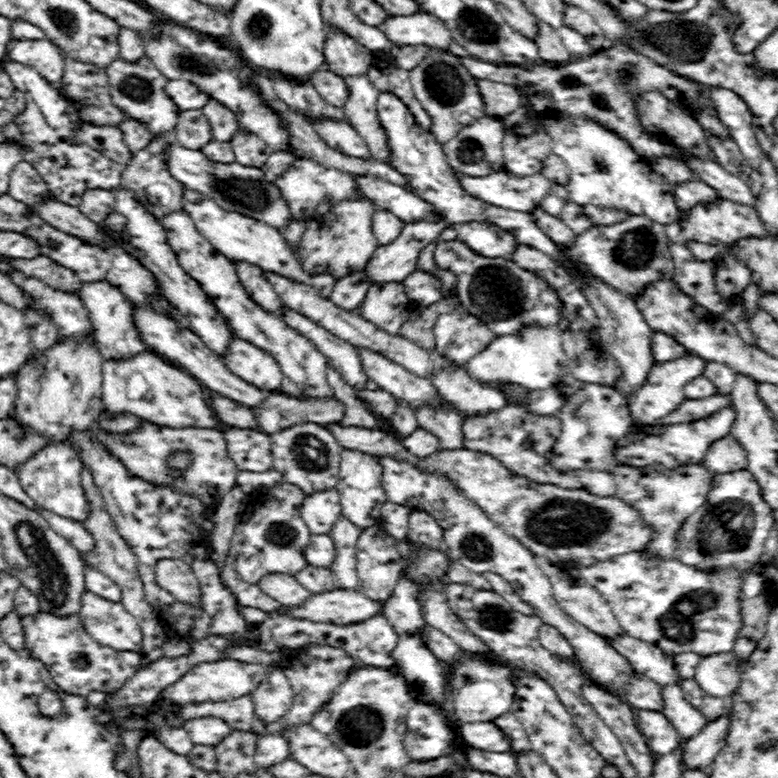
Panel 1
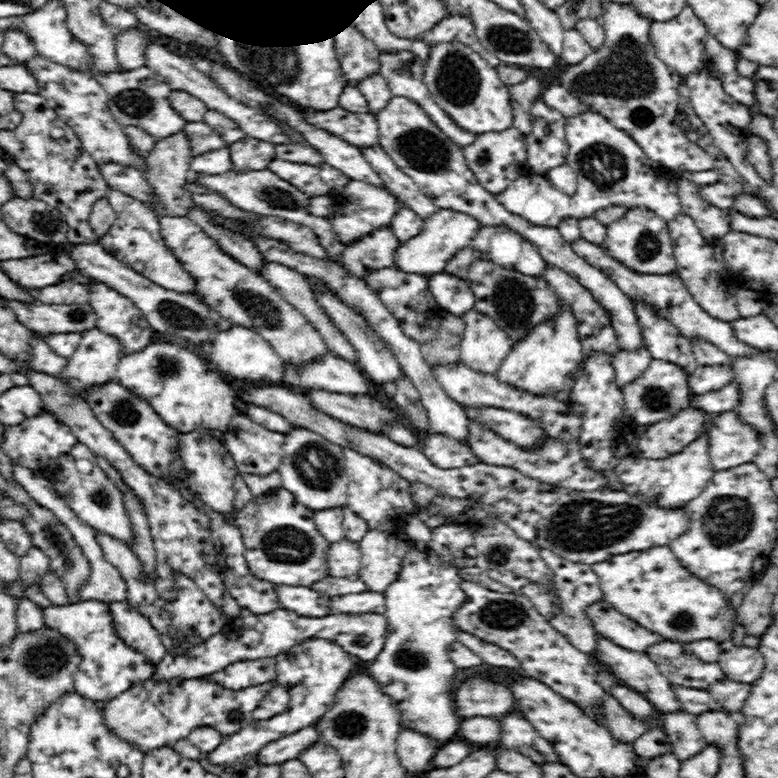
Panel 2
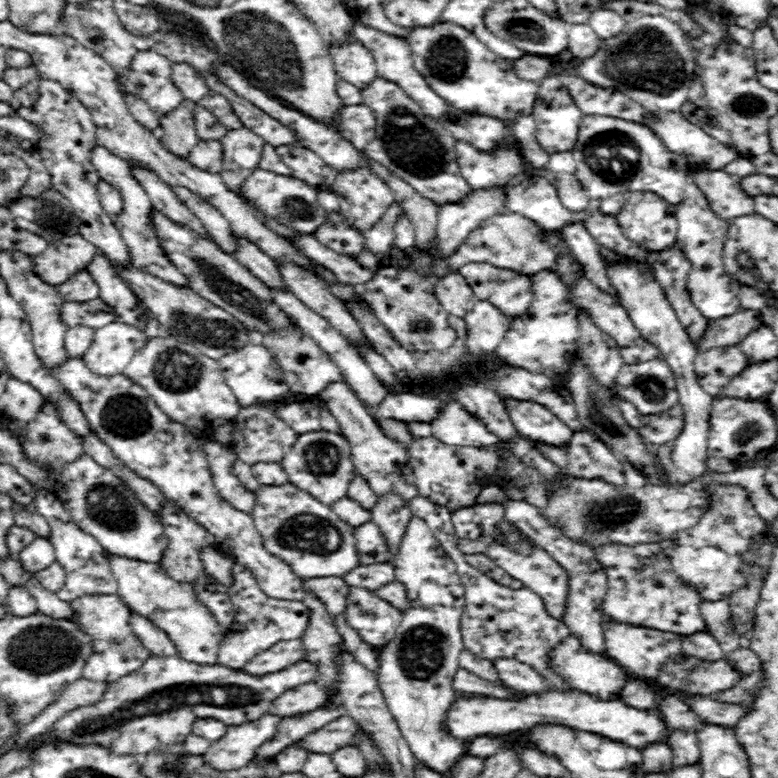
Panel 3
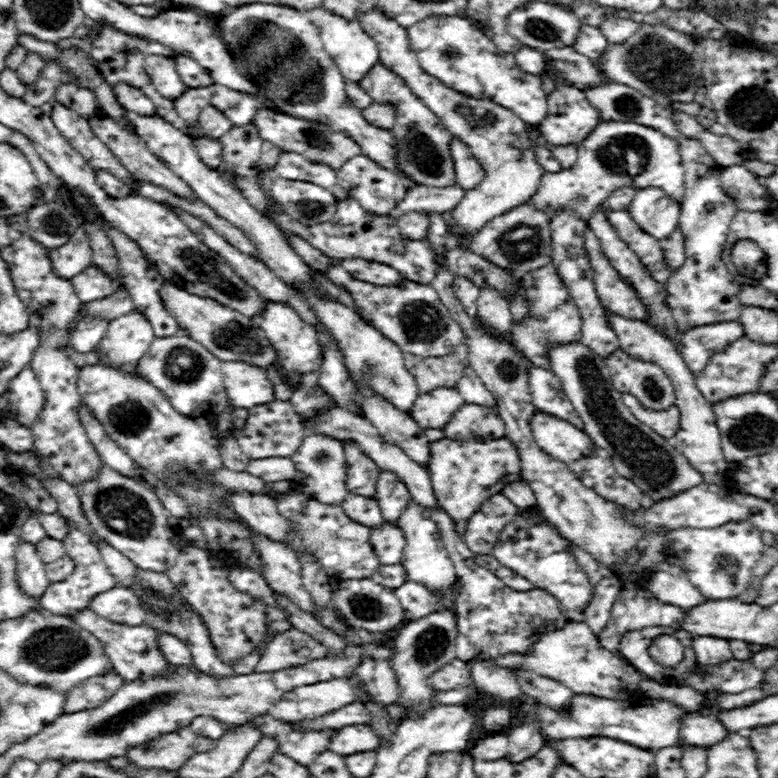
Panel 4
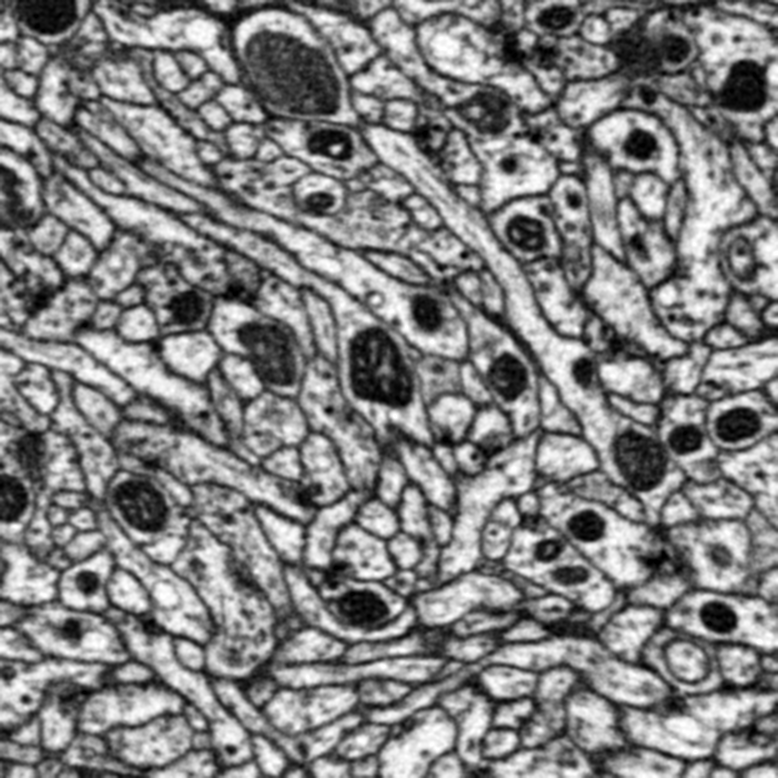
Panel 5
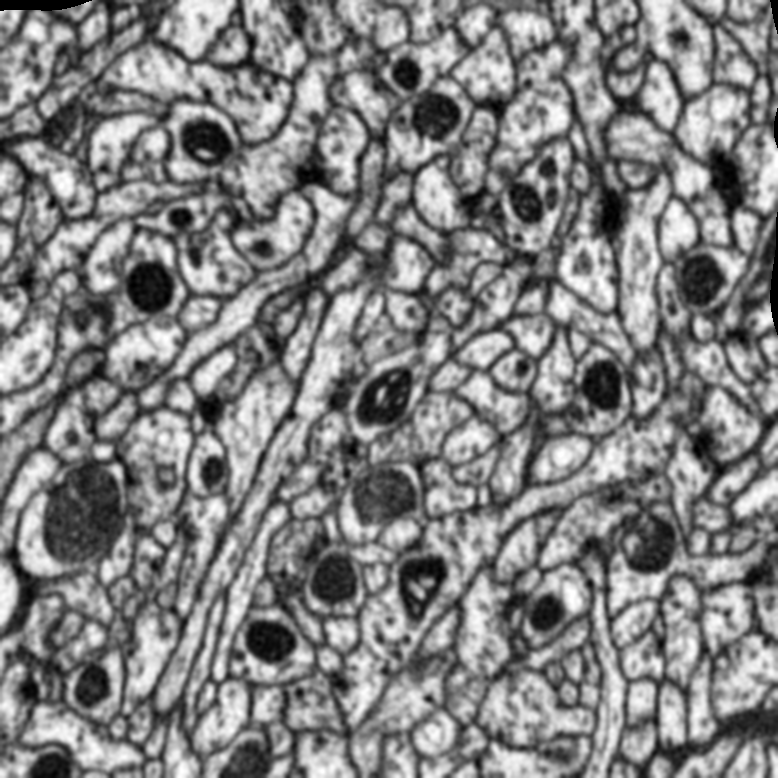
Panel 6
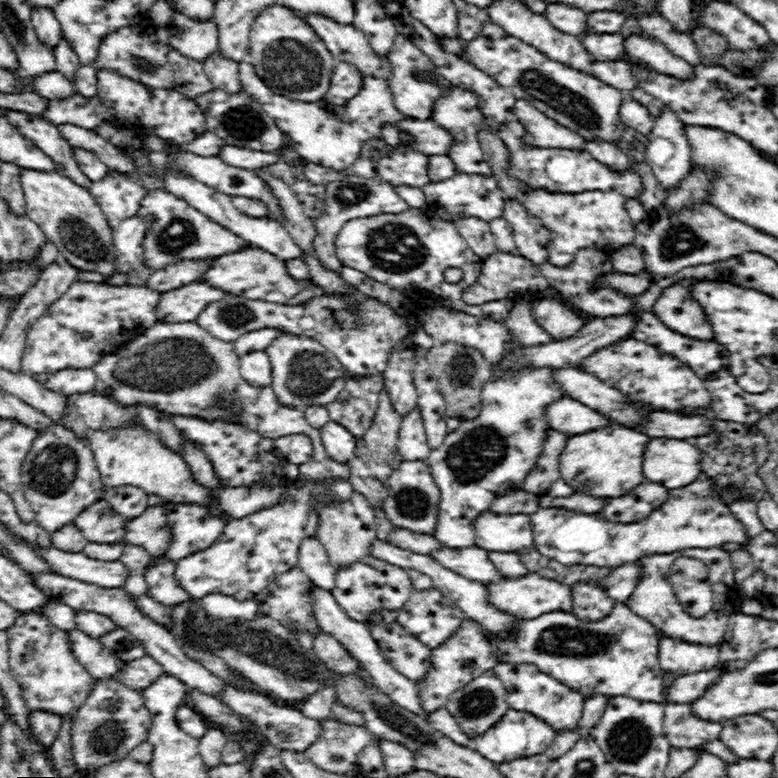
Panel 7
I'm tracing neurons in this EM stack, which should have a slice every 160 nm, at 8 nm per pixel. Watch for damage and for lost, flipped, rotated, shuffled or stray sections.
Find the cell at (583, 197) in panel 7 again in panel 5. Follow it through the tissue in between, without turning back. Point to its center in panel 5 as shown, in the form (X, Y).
(526, 228)

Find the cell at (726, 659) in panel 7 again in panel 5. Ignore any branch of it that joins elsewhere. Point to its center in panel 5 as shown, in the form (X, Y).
(738, 666)

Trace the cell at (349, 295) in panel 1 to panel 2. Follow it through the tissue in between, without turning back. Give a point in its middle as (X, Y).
(376, 251)

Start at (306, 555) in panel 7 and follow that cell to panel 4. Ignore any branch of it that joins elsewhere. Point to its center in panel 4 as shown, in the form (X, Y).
(260, 512)

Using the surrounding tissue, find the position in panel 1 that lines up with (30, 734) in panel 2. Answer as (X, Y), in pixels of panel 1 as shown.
(17, 728)

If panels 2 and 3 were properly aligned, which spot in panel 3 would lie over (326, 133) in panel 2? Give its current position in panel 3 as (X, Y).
(314, 127)

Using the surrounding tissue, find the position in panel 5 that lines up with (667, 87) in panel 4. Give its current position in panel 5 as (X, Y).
(659, 67)

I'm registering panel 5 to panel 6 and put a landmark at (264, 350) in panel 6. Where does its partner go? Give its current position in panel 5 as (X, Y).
(448, 255)

